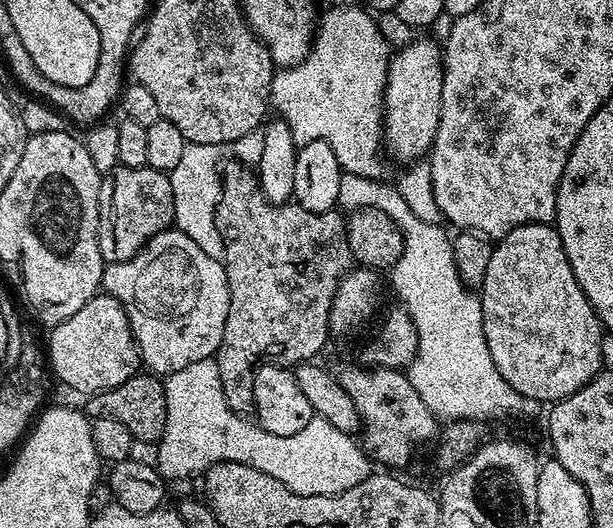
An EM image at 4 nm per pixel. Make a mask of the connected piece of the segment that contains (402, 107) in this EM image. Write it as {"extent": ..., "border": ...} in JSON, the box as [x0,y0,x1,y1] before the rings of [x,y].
{"extent":[383,41,443,163],"border":[[[413,41],[389,58],[389,79],[385,86],[385,103],[383,106],[383,145],[397,161],[417,163],[432,150],[435,131],[439,127],[439,111],[443,99],[443,49],[440,44],[420,45]]]}

